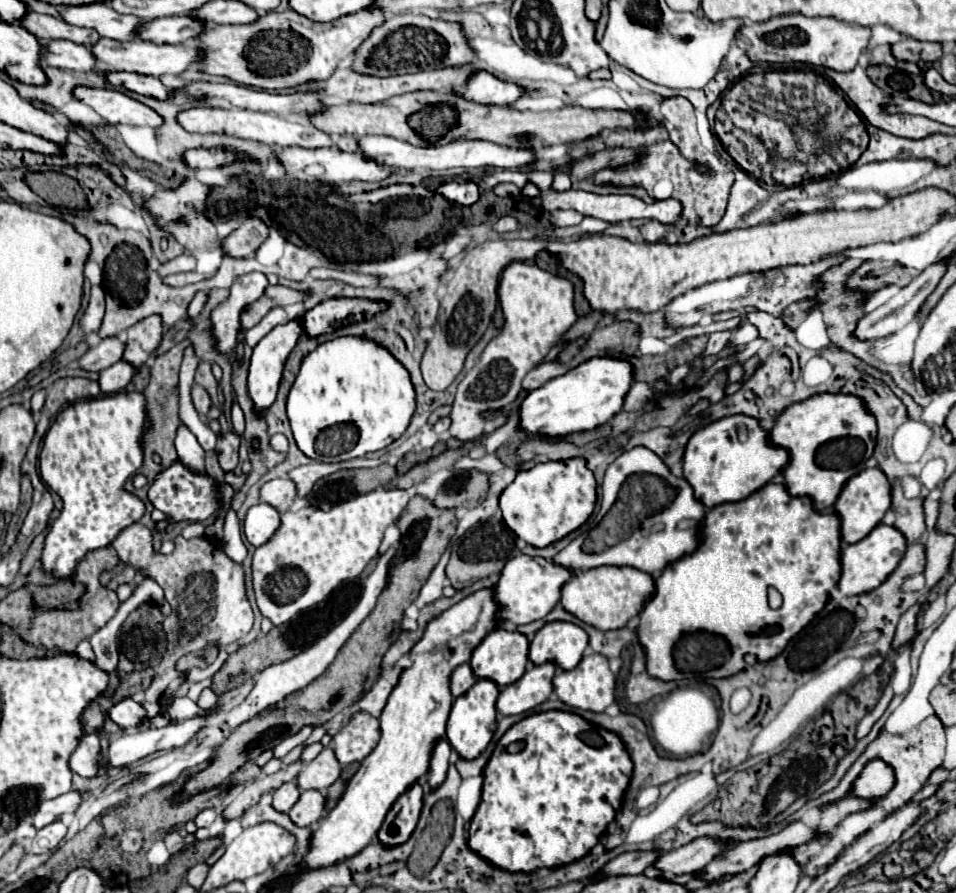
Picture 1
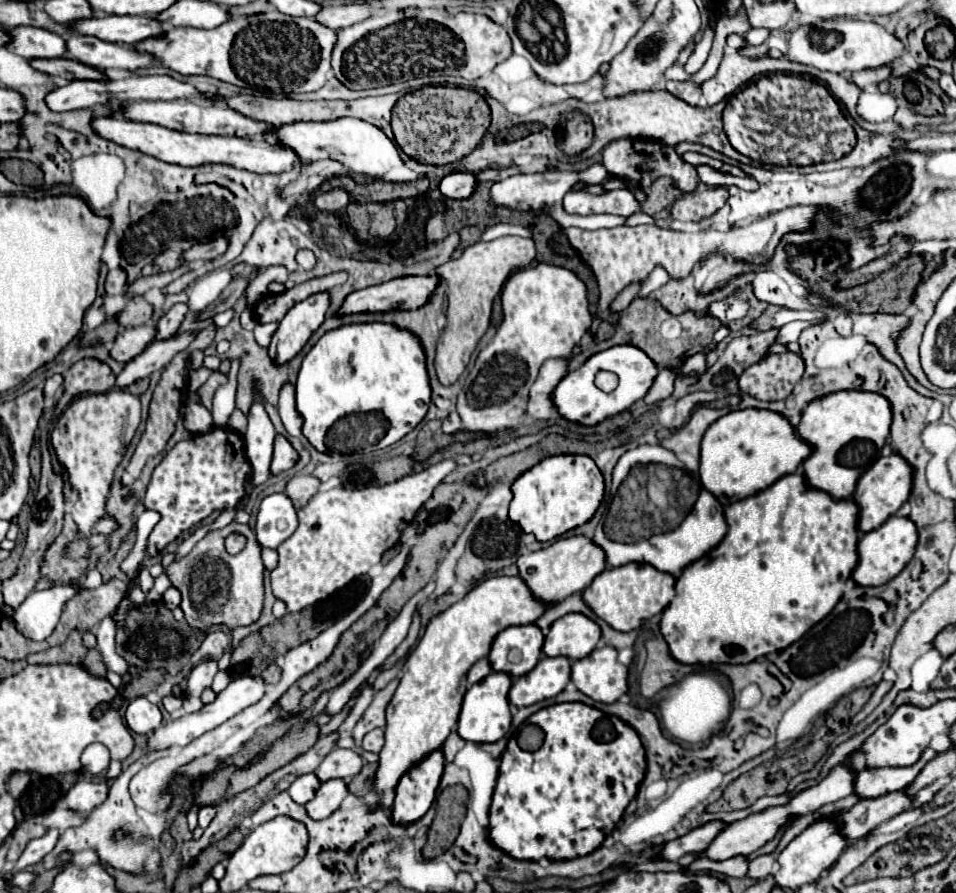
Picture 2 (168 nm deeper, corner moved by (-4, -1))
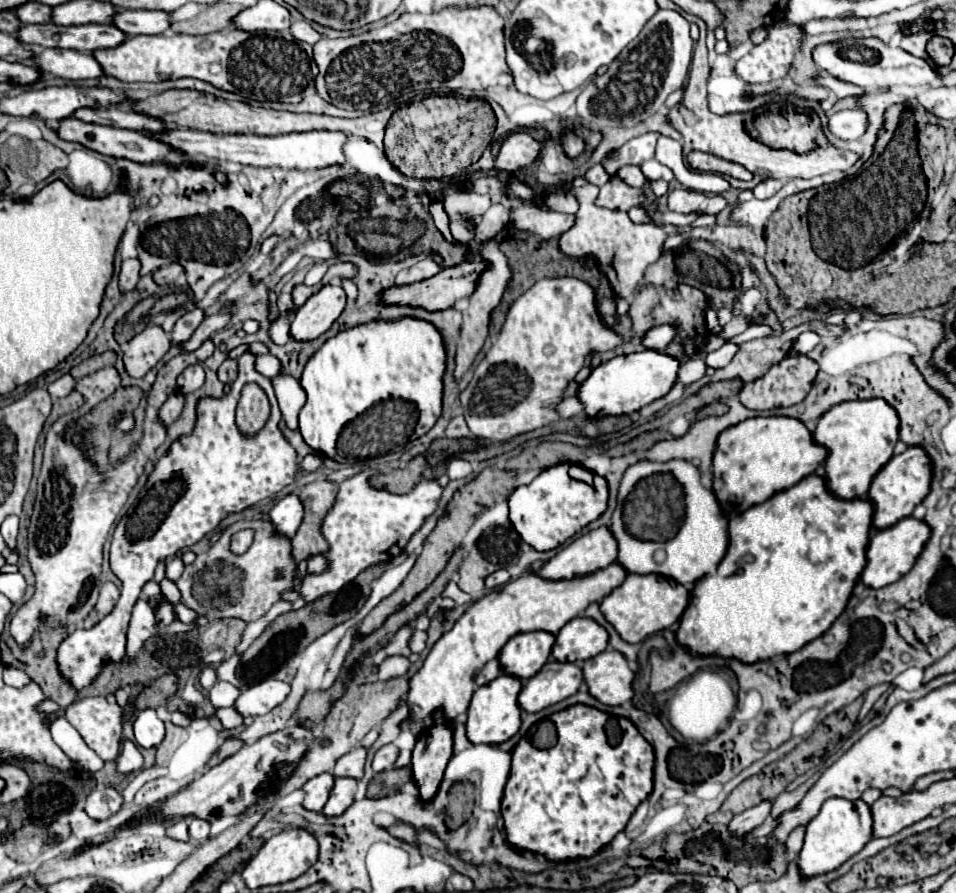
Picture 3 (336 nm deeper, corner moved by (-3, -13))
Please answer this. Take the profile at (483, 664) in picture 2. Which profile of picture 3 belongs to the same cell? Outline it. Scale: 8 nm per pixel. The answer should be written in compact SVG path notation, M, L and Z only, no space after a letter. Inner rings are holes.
M494 658L494 660L490 660L490 662L478 672L476 684L478 684L478 686L484 686L484 684L492 682L492 680L494 680L496 676L500 676L500 674L502 674L502 666L500 666L498 658Z

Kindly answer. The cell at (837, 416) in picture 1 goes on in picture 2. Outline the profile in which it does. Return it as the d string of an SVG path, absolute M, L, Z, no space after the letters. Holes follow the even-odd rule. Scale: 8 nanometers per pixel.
M849 390L811 400L801 412L801 422L795 428L799 438L811 446L811 454L803 462L807 484L827 492L835 500L851 498L859 476L879 458L889 426L891 406L881 394Z

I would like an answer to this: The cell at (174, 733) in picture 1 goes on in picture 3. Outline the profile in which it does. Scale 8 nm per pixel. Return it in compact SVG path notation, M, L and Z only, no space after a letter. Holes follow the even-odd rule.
M270 676L262 684L244 690L236 700L236 708L242 716L268 714L272 708L282 704L288 694L290 694L290 684Z

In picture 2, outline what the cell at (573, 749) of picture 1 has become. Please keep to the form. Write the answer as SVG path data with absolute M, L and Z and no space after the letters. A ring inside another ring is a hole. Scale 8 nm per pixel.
M579 702L541 708L523 726L527 724L539 726L545 732L545 740L537 752L523 752L515 738L509 740L501 756L499 778L489 808L489 840L515 860L537 862L541 858L573 860L575 856L587 856L603 844L607 830L617 826L627 804L635 798L645 774L643 744L637 732L623 724L623 720Z

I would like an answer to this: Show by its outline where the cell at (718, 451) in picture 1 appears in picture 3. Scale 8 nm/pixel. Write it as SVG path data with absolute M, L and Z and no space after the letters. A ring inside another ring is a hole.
M748 418L734 428L726 428L718 438L714 452L714 494L726 514L740 514L810 476L826 456L828 450L812 438L812 432L798 418Z

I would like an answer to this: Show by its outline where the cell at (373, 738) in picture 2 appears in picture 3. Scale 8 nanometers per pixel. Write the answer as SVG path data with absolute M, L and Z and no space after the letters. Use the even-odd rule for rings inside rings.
M386 744L382 746L376 756L374 756L374 762L372 762L372 768L374 772L382 772L382 770L390 770L398 758L400 750L394 746L394 744Z

